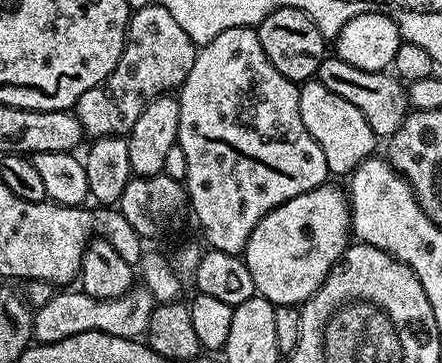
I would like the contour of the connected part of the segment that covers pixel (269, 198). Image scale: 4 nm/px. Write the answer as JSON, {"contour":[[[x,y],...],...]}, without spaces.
{"contour":[[[239,26],[238,28],[226,28],[226,32],[218,32],[214,40],[210,40],[205,46],[199,47],[194,60],[194,68],[190,68],[190,76],[178,87],[178,97],[180,100],[180,111],[178,112],[178,136],[177,143],[182,148],[182,156],[186,156],[186,193],[190,203],[191,213],[196,213],[196,222],[204,229],[204,238],[208,241],[207,245],[213,250],[230,252],[231,254],[243,255],[250,232],[264,217],[274,208],[286,204],[286,200],[294,200],[294,196],[302,196],[302,192],[310,192],[314,188],[325,185],[329,181],[330,175],[326,156],[322,156],[322,148],[306,132],[306,124],[302,124],[302,112],[298,112],[298,96],[300,86],[291,82],[262,52],[262,44],[258,40],[255,29],[251,26]]]}

